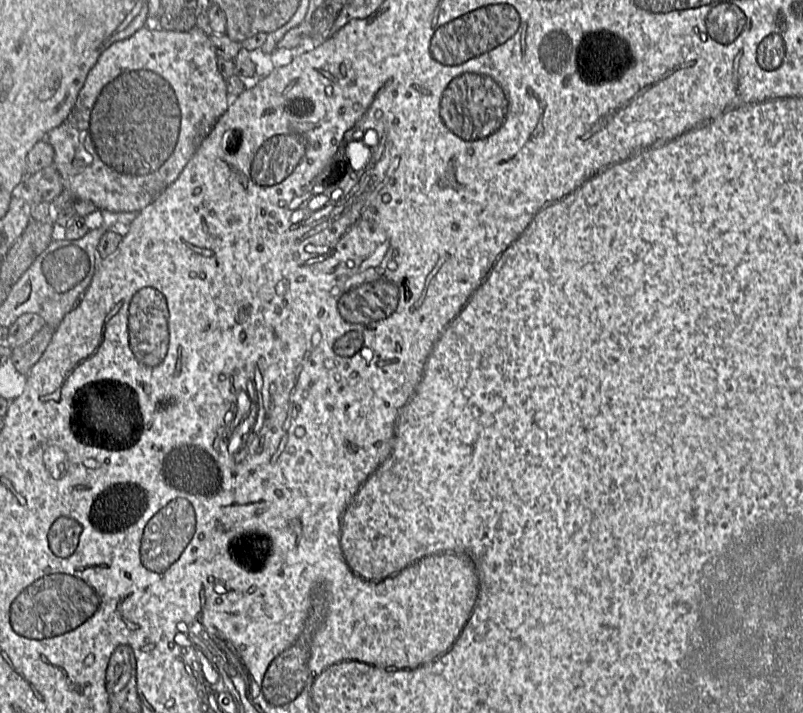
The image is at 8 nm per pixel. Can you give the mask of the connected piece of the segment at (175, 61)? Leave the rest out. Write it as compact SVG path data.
M142 27L129 38L115 42L104 50L89 71L67 119L50 130L45 138L54 149L53 164L60 174L63 189L69 190L76 198L93 202L100 210L111 212L140 212L154 202L178 178L218 119L229 107L229 93L226 81L218 70L217 58L209 36L197 27L187 32Z

